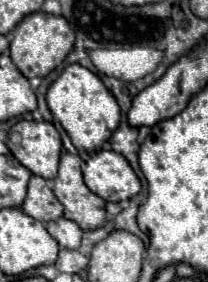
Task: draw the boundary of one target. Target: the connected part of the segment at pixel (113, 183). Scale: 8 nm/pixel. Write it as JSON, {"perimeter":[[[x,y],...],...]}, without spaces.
{"perimeter":[[[100,150],[82,164],[86,186],[106,202],[122,202],[136,196],[142,188],[140,178],[128,160],[114,150]]]}

